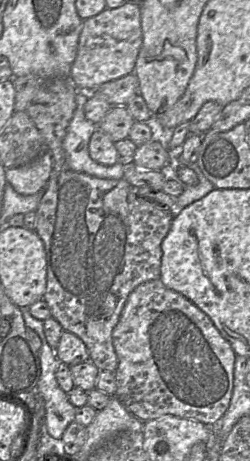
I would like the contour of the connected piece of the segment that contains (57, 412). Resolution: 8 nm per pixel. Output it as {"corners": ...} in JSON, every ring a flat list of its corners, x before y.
{"corners":[[19,307,28,328,40,337,42,346,38,351,40,378,37,393,43,398,46,411,46,430,55,439,61,439,67,426,75,421,76,407,69,401,68,394,59,386,56,379,58,361,55,350,48,344,43,321,34,318,27,307]]}

